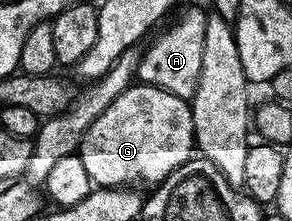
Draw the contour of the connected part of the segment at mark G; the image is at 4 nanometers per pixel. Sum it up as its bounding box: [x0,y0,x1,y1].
[79,83,195,187]

